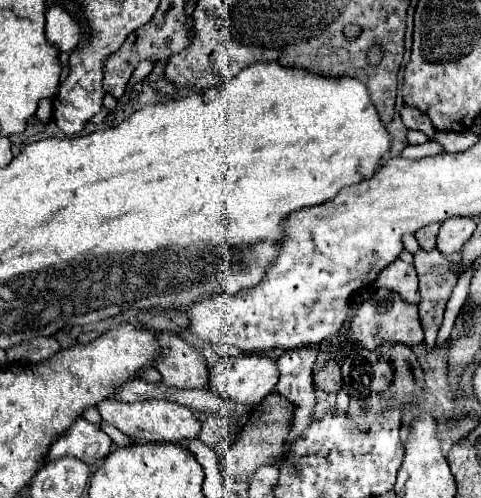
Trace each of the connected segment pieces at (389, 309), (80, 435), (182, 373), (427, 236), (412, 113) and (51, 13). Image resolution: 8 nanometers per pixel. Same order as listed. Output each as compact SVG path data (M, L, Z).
M378 288L358 308L356 316L352 318L352 326L346 332L346 340L348 342L350 340L360 342L360 344L364 344L370 350L374 350L382 340L390 340L390 342L400 342L400 344L406 344L406 346L414 346L414 344L418 344L418 342L424 340L424 330L422 330L422 324L420 324L418 306L406 302L398 292Z
M78 418L70 432L54 442L48 460L74 456L92 466L112 452L112 444L112 438L102 428L86 422L84 418Z
M162 332L160 344L164 346L164 358L158 360L156 368L166 386L194 390L208 384L208 366L196 348L174 332Z
M430 224L430 228L422 228L422 232L416 232L416 240L422 250L436 248L436 236L438 236L440 224Z
M404 106L404 108L400 110L400 116L402 116L402 122L404 122L406 128L410 128L410 130L420 130L420 132L424 132L428 138L434 138L436 128L430 124L430 118L428 118L424 112L420 112L418 108L414 108L414 106Z
M54 4L46 12L46 40L58 52L70 52L80 42L80 26L64 8L64 4Z

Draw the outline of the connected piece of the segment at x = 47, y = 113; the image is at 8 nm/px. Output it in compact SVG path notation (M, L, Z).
M50 98L40 100L40 104L38 104L38 112L36 112L36 118L38 118L40 122L48 122L48 120L52 118L52 100L50 100Z

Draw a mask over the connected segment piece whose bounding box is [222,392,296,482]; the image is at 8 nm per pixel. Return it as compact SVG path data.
M272 392L262 408L256 408L250 416L250 420L246 422L246 430L242 430L242 436L238 438L238 442L232 444L232 448L226 452L224 456L224 472L228 476L232 476L234 480L246 482L252 476L252 470L262 466L262 464L272 464L276 460L276 456L280 456L284 452L284 442L290 434L292 428L292 416L296 414L296 404L292 404L288 398L284 398L278 392Z

